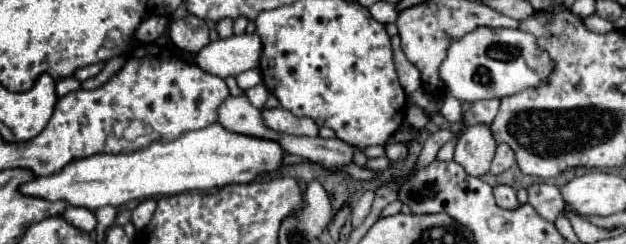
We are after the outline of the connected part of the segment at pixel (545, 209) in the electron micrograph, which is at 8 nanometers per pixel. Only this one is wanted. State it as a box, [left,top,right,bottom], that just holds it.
[528,183,564,221]

